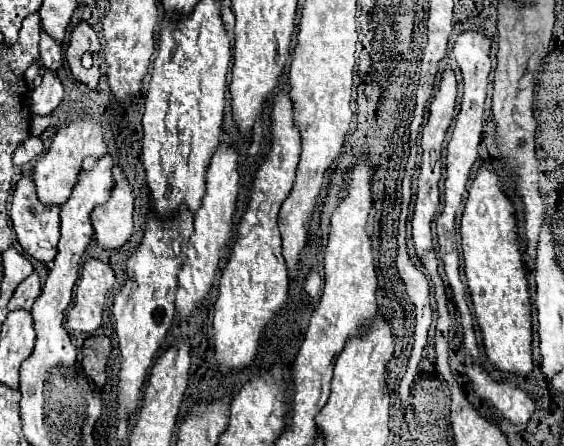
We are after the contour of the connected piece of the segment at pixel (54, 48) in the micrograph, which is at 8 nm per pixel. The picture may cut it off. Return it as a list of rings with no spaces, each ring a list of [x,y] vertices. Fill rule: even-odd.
[[[41,30],[41,40],[39,40],[39,54],[41,54],[43,64],[51,68],[53,72],[57,72],[57,68],[61,66],[61,44],[43,30]]]

